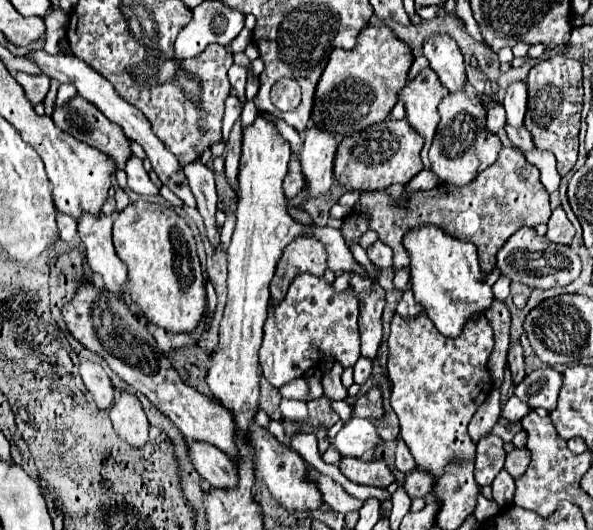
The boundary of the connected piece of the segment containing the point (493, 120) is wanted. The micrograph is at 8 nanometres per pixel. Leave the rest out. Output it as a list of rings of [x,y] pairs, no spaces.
[[[480,96],[482,98],[482,104],[486,104],[488,108],[490,108],[490,116],[488,116],[488,122],[486,122],[486,126],[490,128],[490,132],[494,132],[494,134],[498,134],[498,130],[500,128],[504,128],[504,124],[506,124],[506,116],[504,116],[504,108],[502,108],[502,104],[498,104],[498,102],[492,102],[488,96]]]

